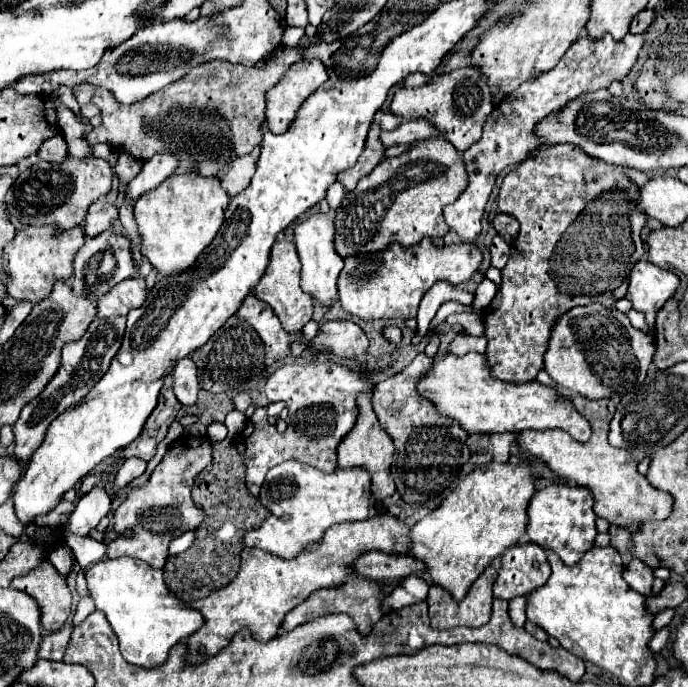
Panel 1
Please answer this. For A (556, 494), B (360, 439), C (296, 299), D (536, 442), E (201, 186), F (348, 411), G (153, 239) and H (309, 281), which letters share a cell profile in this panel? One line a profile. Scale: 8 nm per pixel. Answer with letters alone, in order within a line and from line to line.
A
B
C
D
E G
F
H

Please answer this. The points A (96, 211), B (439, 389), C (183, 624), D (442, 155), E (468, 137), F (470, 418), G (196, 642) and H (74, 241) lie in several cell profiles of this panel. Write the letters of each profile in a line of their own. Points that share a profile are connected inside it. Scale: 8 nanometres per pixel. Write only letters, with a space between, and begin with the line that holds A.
A
B F
C
D
E
G
H

